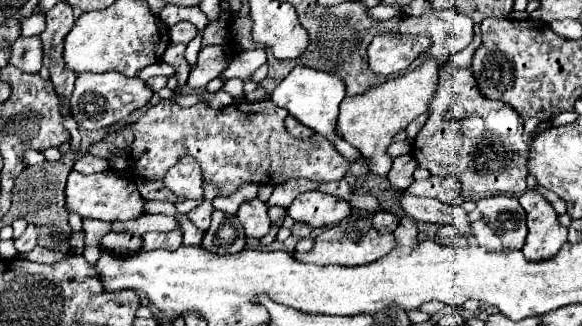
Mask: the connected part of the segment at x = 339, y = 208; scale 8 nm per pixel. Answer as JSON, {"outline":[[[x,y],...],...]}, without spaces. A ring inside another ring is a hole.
{"outline":[[[309,190],[293,200],[293,204],[287,208],[287,214],[297,222],[319,228],[347,218],[351,214],[351,206],[343,198],[325,194],[321,190]]]}

